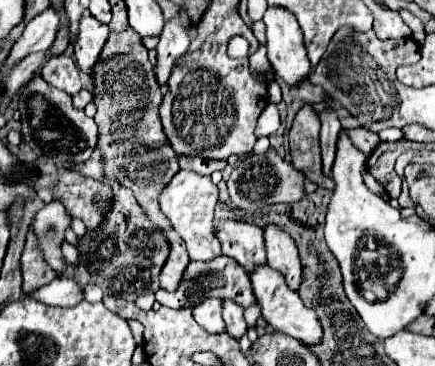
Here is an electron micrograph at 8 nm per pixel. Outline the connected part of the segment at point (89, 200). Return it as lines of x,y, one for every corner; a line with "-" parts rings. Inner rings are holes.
62,171
52,193
66,205
68,215
84,221
88,231
98,229
112,207
112,187
108,183
74,171

